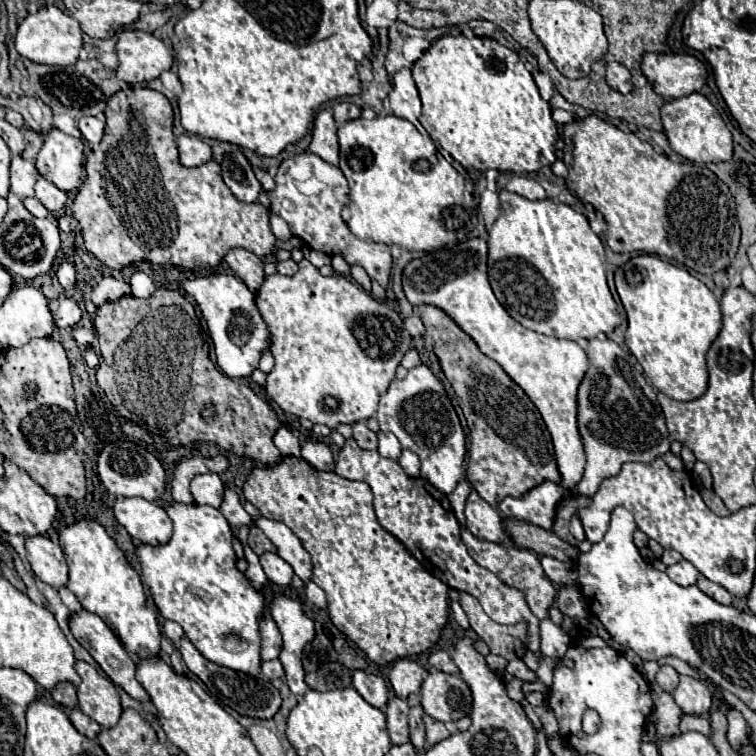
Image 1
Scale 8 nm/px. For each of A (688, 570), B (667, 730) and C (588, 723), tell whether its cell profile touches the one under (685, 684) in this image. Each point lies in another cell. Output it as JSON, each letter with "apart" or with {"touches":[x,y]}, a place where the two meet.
{"A":"apart","B":{"touches":[676,702]},"C":"apart"}

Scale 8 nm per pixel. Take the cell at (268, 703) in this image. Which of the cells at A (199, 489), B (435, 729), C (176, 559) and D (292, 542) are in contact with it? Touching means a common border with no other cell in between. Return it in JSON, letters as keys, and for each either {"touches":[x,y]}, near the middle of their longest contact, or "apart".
{"A":"apart","B":"apart","C":{"touches":[216,662]},"D":"apart"}

